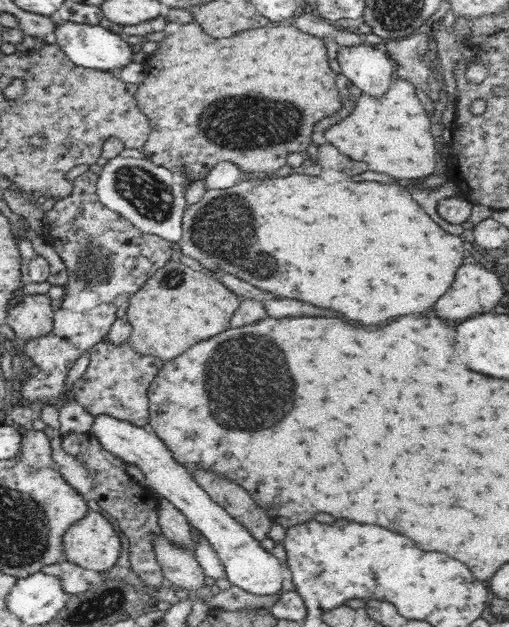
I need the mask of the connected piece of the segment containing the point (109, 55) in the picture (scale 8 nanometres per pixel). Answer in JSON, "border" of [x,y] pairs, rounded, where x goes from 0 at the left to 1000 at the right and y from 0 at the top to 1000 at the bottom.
{"border":[[[116,33],[110,45],[104,64],[149,104],[179,112],[218,115],[234,121],[236,112],[257,100],[261,88],[257,73],[248,69],[248,59],[238,54],[220,53],[212,46],[194,41],[194,38],[183,41],[139,33]]]}

